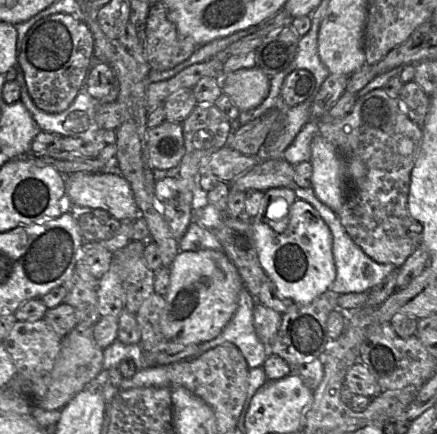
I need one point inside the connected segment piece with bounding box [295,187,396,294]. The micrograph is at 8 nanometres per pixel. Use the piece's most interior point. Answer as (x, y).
(356, 272)

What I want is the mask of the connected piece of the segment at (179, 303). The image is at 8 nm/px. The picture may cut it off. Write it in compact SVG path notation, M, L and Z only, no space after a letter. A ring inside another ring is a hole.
M180 250L170 267L170 285L162 312L161 332L165 342L200 345L219 336L237 309L243 287L237 268L224 251Z

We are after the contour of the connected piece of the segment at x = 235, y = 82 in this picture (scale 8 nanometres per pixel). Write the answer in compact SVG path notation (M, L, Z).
M258 67L242 68L221 78L222 92L230 97L240 112L259 106L267 97L270 77Z

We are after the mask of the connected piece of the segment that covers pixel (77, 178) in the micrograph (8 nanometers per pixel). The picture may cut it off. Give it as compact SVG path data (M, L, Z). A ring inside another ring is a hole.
M74 172L66 176L67 195L75 207L94 210L101 208L120 221L140 217L129 182L114 172Z

